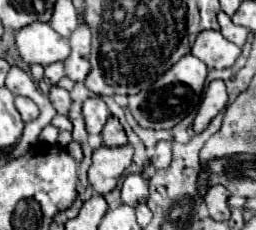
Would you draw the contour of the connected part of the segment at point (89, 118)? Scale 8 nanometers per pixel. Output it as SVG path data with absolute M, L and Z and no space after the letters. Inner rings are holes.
M91 97L83 103L83 117L85 117L85 125L89 133L101 133L111 113L101 97Z

